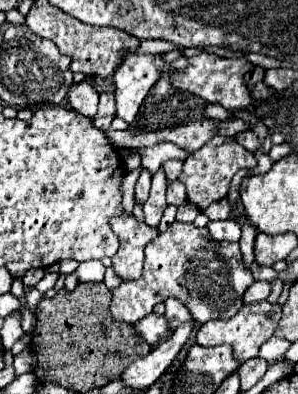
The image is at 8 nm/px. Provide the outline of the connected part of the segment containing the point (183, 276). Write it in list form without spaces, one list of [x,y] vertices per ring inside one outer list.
[[[175,221],[145,247],[143,275],[135,281],[123,281],[113,291],[111,315],[119,323],[137,323],[141,317],[149,315],[157,303],[163,303],[163,299],[177,297],[197,323],[229,319],[245,305],[241,295],[253,281],[251,271],[243,265],[237,243],[215,241],[207,229]]]

